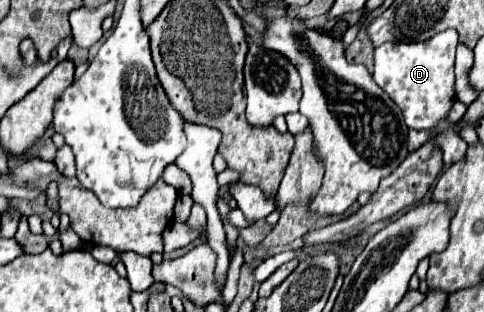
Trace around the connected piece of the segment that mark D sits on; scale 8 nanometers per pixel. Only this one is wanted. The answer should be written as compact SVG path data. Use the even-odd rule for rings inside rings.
M446 29L420 43L384 43L374 51L374 81L402 109L408 129L432 131L430 141L442 151L442 161L450 167L464 159L466 143L452 131L448 113L454 105L454 53L458 33Z

